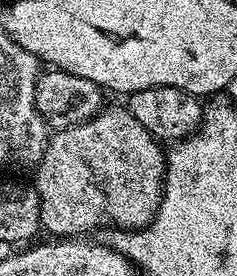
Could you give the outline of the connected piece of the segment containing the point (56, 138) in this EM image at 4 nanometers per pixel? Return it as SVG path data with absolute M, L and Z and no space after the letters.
M126 106L119 108L104 107L91 120L81 122L72 128L61 128L50 133L47 141L47 149L41 158L41 162L34 169L35 181L33 187L35 193L39 196L39 222L44 233L52 232L55 238L79 238L83 232L91 232L94 228L127 228L123 230L142 230L155 219L159 213L159 204L163 201L163 182L167 175L167 162L165 159L165 148L160 141L149 134L149 130L145 130L145 126L141 126L141 122L137 122L137 118L133 118L133 114L129 114Z

